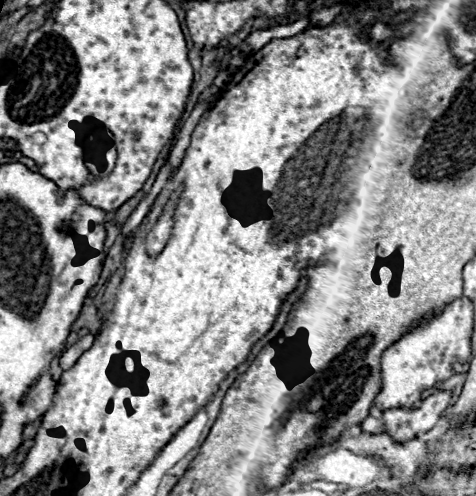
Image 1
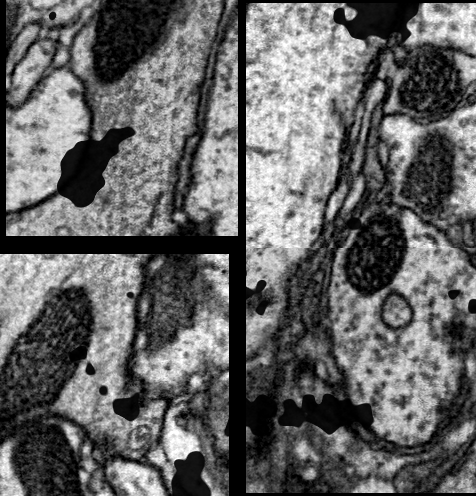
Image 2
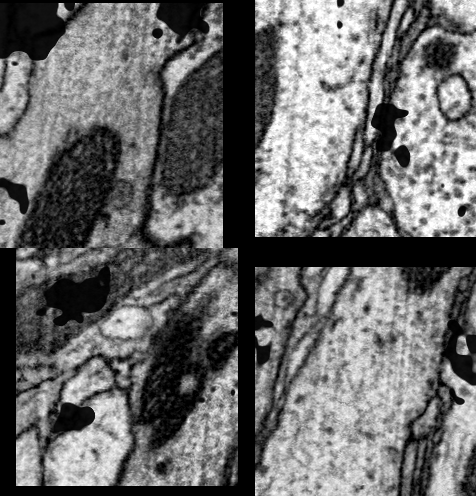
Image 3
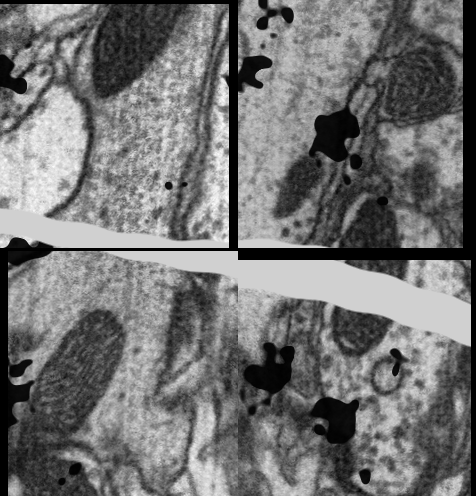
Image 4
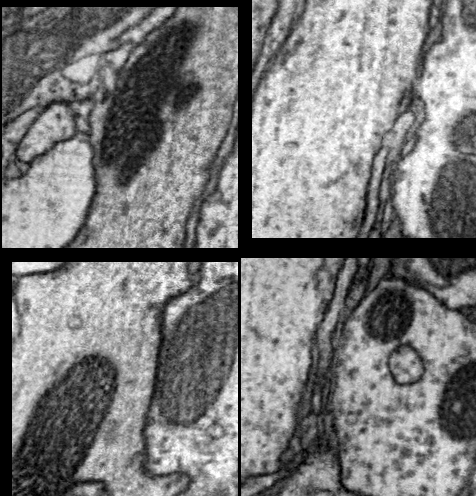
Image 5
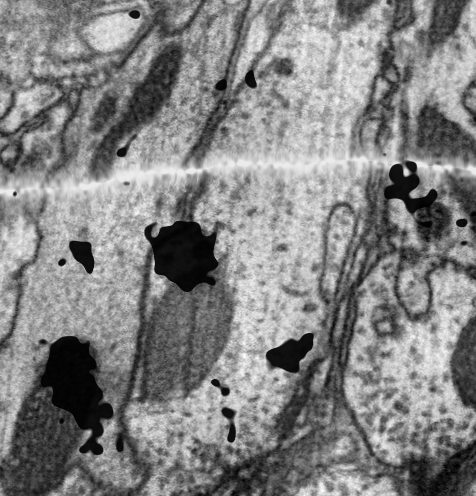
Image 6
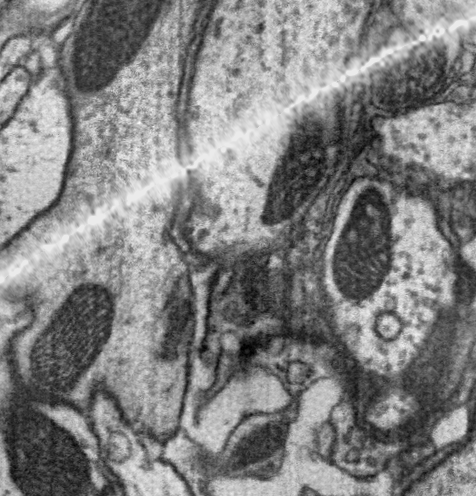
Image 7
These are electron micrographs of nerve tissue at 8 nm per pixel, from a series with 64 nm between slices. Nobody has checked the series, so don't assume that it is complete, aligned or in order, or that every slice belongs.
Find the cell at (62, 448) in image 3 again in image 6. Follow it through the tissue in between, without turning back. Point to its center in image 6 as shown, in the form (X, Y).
(41, 149)

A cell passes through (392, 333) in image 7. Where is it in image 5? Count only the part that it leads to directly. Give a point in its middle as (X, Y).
(407, 367)

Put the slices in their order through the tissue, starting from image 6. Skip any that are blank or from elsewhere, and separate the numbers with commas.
6, 1, 3, 5, 2, 4, 7

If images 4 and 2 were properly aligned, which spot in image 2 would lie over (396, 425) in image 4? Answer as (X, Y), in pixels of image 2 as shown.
(406, 365)

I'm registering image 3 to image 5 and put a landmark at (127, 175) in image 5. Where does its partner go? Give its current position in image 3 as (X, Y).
(170, 425)

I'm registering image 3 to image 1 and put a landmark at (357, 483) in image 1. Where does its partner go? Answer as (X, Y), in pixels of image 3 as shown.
(123, 315)

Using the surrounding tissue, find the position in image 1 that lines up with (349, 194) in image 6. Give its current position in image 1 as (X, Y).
(141, 267)

